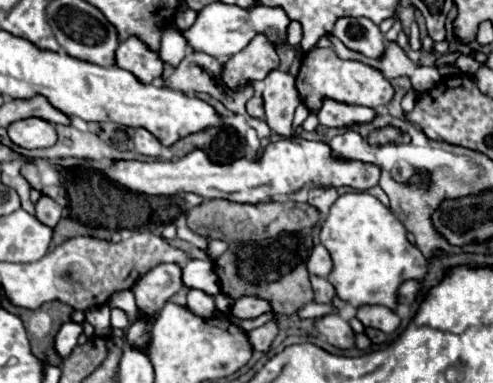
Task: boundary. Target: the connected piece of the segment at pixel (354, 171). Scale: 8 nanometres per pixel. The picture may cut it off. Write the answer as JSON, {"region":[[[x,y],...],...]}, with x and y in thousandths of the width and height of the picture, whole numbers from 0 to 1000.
{"region":[[[604,352],[588,363],[568,363],[544,373],[527,410],[519,415],[479,415],[471,426],[434,426],[410,389],[353,415],[353,420],[227,420],[211,446],[231,478],[296,504],[296,509],[357,509],[357,504],[398,504],[414,520],[462,520],[479,530],[544,530],[556,514],[588,514],[609,493],[633,488],[714,488],[722,499],[742,499],[767,483],[771,436],[759,426],[734,426],[718,415],[698,415],[673,405],[673,389],[657,368],[625,368]]]}

